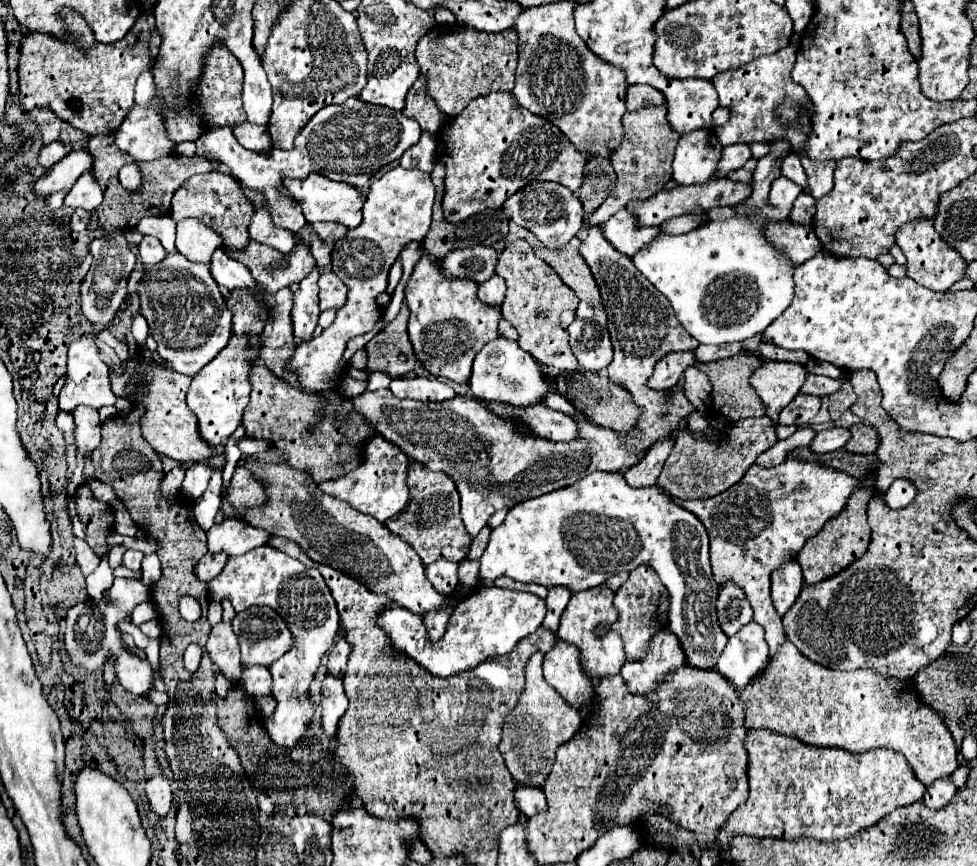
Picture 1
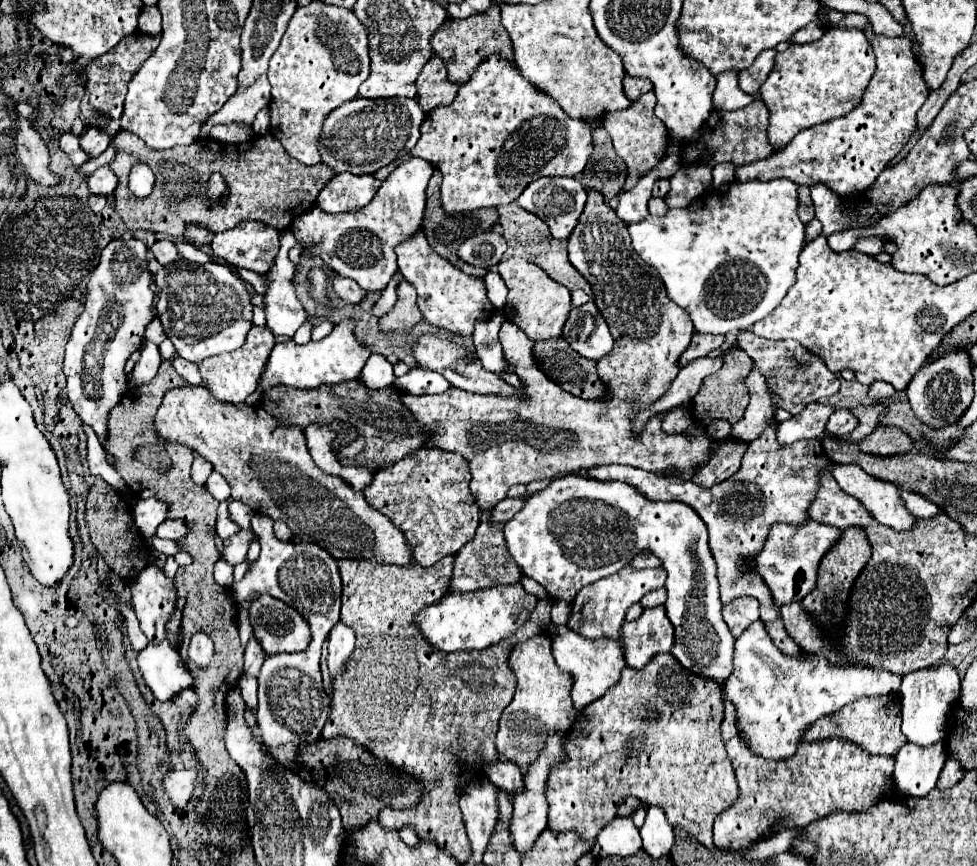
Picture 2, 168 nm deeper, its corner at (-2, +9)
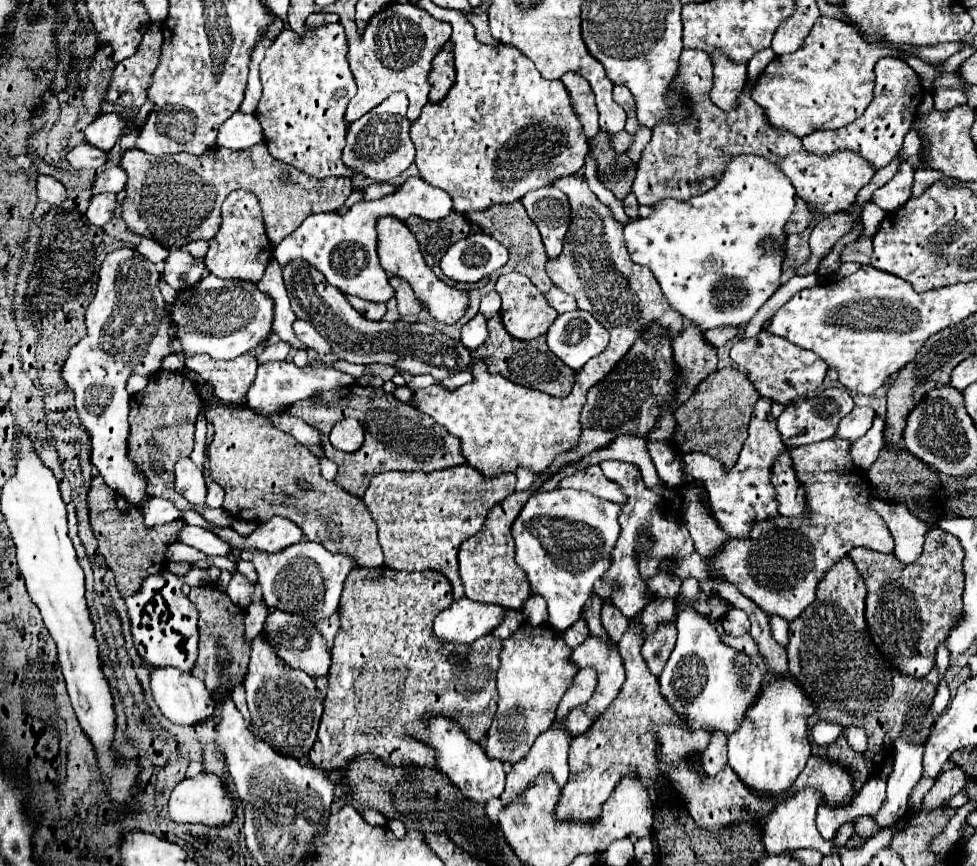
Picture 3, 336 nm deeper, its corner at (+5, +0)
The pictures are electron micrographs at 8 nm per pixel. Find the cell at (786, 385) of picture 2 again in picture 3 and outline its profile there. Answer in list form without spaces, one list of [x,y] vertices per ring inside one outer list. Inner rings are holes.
[[[761,332],[753,340],[737,340],[731,348],[731,358],[735,364],[745,368],[747,378],[753,382],[761,398],[771,402],[779,402],[789,406],[801,396],[807,396],[823,386],[823,378],[827,374],[827,364],[813,352],[801,350],[785,338],[773,336],[769,332]]]

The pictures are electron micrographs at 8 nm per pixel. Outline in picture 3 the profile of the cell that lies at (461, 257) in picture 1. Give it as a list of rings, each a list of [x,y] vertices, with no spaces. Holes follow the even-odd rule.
[[[469,234],[455,242],[441,260],[445,276],[457,282],[477,282],[501,268],[509,258],[505,246],[487,234]]]

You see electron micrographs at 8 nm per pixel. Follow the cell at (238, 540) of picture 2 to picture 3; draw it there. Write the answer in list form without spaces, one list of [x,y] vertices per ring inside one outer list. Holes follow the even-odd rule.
[[[273,516],[269,522],[259,524],[257,530],[253,530],[247,538],[241,534],[235,534],[231,528],[213,528],[212,531],[225,542],[229,542],[233,552],[243,552],[243,550],[259,550],[259,552],[269,552],[275,554],[283,550],[283,546],[293,546],[301,542],[303,532],[297,528],[293,522],[281,516]]]

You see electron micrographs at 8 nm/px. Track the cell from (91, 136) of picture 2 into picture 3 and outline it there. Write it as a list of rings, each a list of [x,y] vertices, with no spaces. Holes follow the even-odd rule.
[[[101,114],[85,128],[85,140],[91,146],[109,152],[125,132],[129,132],[127,120],[117,114]]]

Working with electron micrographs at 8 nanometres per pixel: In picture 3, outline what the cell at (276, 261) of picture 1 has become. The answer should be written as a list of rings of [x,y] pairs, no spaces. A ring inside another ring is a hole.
[[[235,190],[223,202],[223,224],[219,232],[209,240],[209,252],[205,266],[219,278],[237,278],[245,282],[261,280],[267,264],[273,260],[273,246],[265,234],[263,216],[257,198],[251,192]]]

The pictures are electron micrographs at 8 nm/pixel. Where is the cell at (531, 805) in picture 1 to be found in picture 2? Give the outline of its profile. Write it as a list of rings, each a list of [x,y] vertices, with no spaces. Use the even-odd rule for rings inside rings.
[[[494,761],[494,763],[482,763],[484,775],[502,791],[516,793],[522,789],[522,771],[512,761]]]

